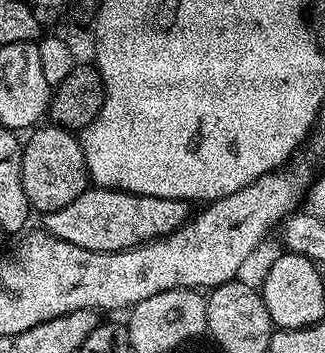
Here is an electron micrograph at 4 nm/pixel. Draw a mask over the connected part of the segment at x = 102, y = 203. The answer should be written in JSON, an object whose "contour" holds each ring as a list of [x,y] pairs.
{"contour":[[[90,186],[60,210],[45,213],[42,226],[61,241],[93,252],[123,252],[174,233],[191,217],[190,208],[191,205],[184,200],[152,198]]]}

